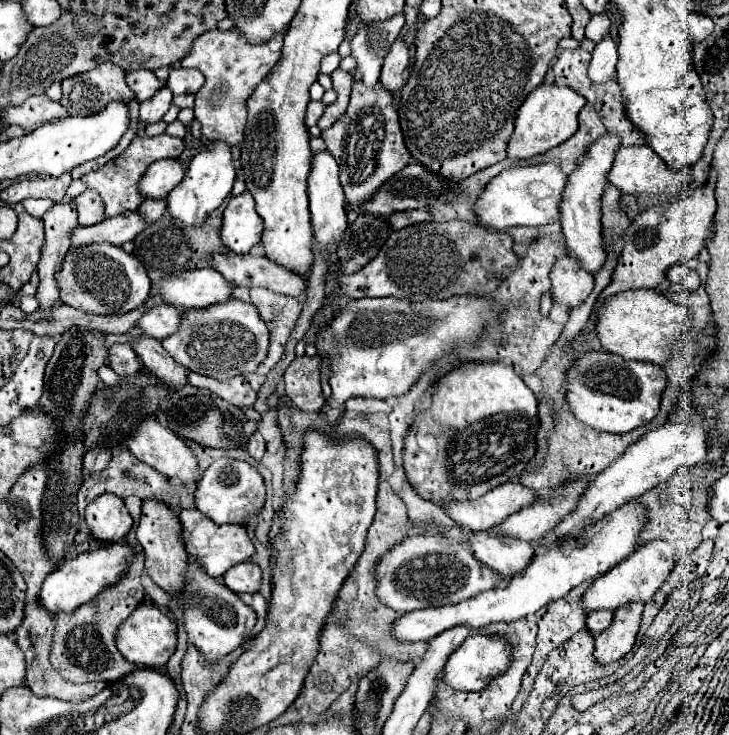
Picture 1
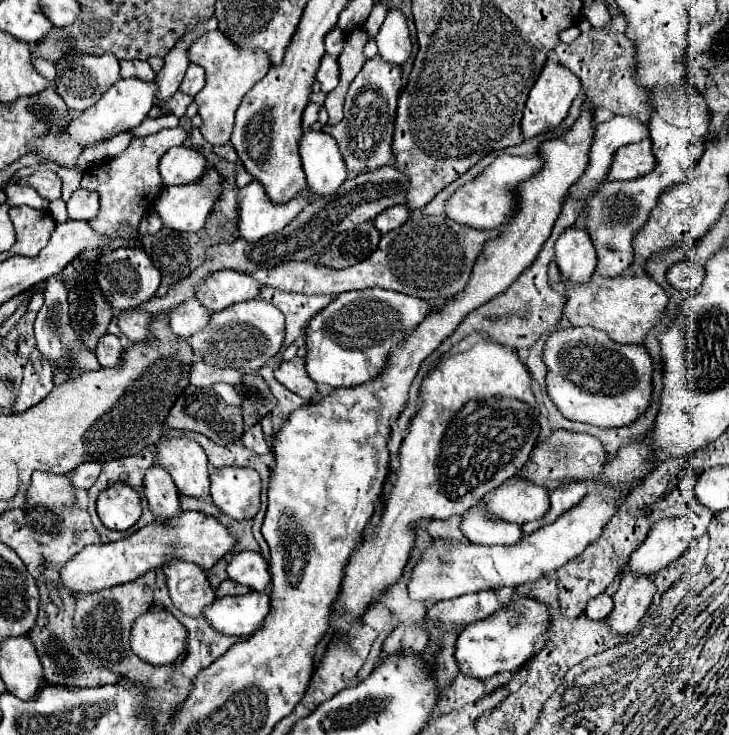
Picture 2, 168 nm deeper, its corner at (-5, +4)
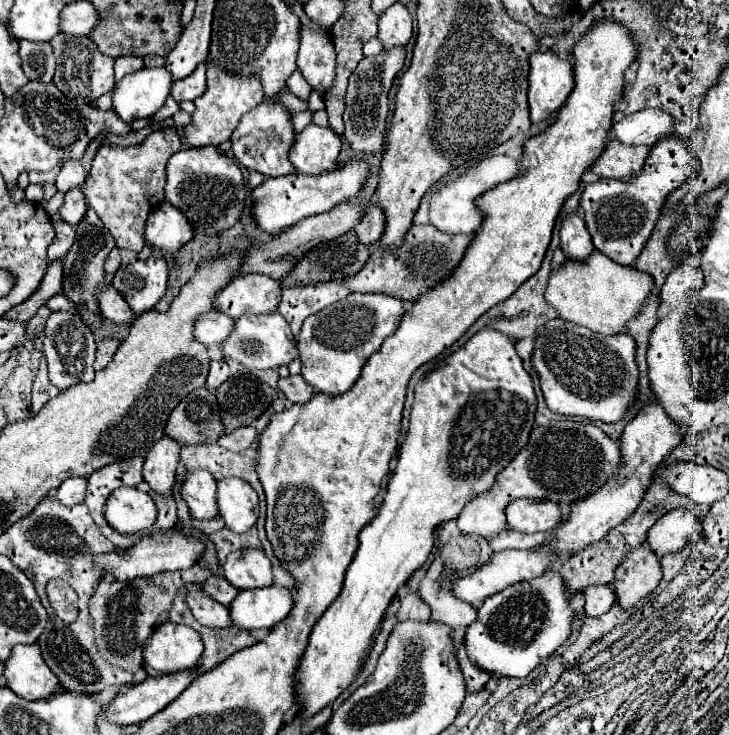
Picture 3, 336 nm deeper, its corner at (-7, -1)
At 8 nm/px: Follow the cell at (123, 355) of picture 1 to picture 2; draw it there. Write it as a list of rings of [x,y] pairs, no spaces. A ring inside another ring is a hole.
[[[114,334],[102,336],[98,342],[98,348],[96,348],[96,356],[98,356],[98,362],[102,366],[108,366],[108,368],[120,366],[122,356],[124,356],[124,346],[122,346],[120,338]]]

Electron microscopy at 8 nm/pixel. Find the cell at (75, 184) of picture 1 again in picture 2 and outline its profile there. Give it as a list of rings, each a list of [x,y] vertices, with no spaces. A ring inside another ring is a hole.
[[[53,200],[49,204],[49,213],[56,223],[63,223],[68,220],[66,203],[63,200]]]

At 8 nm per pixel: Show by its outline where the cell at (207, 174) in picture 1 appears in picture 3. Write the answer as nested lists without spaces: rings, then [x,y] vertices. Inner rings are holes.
[[[166,201],[150,213],[144,227],[146,245],[160,251],[178,251],[192,237],[194,231],[188,219]]]

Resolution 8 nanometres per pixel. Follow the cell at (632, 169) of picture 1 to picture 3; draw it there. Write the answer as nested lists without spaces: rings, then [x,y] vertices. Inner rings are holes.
[[[610,141],[590,169],[602,179],[628,179],[642,171],[648,153],[650,147],[646,145],[624,145]]]

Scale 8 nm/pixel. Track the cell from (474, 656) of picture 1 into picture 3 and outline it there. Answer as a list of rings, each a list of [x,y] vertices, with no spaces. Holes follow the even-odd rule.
[[[544,571],[528,583],[514,583],[498,595],[490,595],[478,609],[478,619],[466,631],[466,651],[474,665],[498,677],[526,677],[534,667],[548,659],[572,633],[574,609],[566,597],[566,583],[558,571]]]

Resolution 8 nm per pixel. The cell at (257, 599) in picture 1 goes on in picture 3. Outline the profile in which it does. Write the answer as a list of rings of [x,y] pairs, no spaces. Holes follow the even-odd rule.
[[[214,575],[214,577],[206,579],[202,585],[202,591],[222,605],[228,605],[238,595],[238,589],[232,587],[222,575]]]

